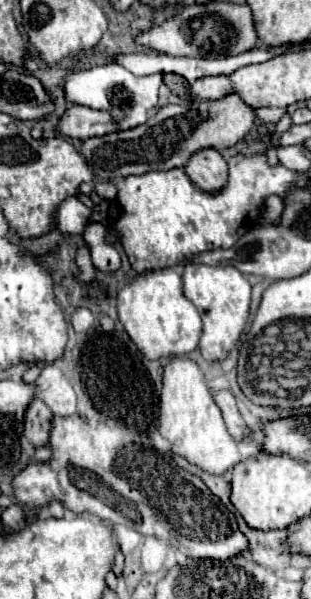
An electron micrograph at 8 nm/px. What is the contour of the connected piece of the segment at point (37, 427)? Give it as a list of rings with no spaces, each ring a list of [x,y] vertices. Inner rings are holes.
[[[34,399],[26,411],[26,427],[24,427],[24,437],[34,445],[34,447],[48,447],[48,437],[52,429],[52,411],[44,401]]]

